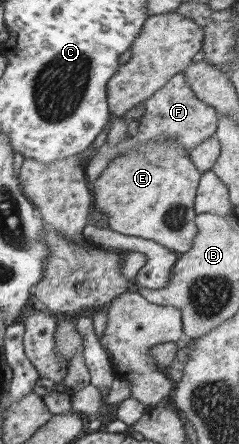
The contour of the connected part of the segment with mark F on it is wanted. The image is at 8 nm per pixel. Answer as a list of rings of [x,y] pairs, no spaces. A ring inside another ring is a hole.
[[[184,71],[178,72],[171,80],[165,83],[153,96],[129,109],[121,118],[127,123],[126,136],[115,147],[113,144],[104,144],[94,157],[85,163],[85,173],[89,184],[102,174],[102,170],[123,153],[134,151],[139,145],[149,143],[151,139],[160,139],[165,135],[173,135],[176,141],[186,151],[201,144],[205,139],[216,133],[218,112],[206,102],[199,100],[191,85],[186,81]]]

